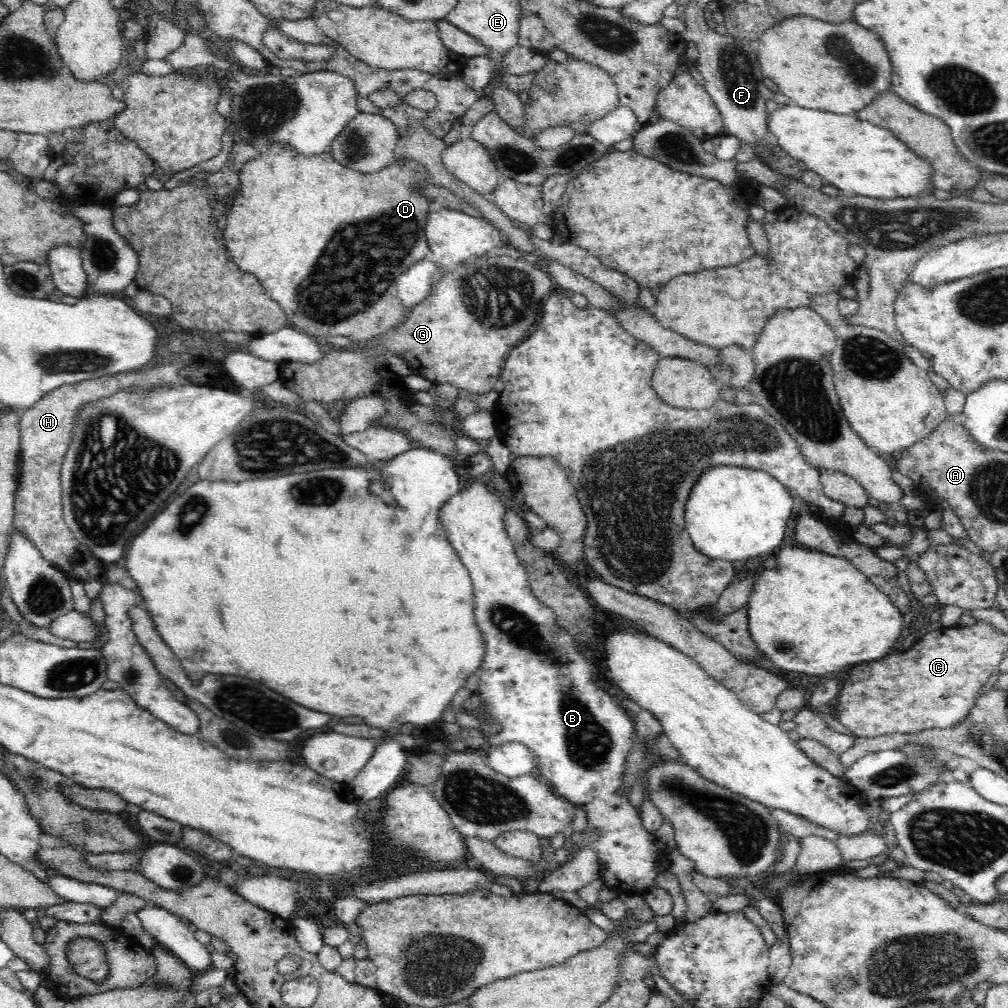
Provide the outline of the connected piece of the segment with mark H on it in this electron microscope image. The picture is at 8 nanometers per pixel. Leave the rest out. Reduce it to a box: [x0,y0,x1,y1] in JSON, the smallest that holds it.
[15,360,232,581]

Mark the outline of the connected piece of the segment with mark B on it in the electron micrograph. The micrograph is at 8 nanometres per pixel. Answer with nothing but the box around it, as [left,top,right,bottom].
[438,480,670,893]

